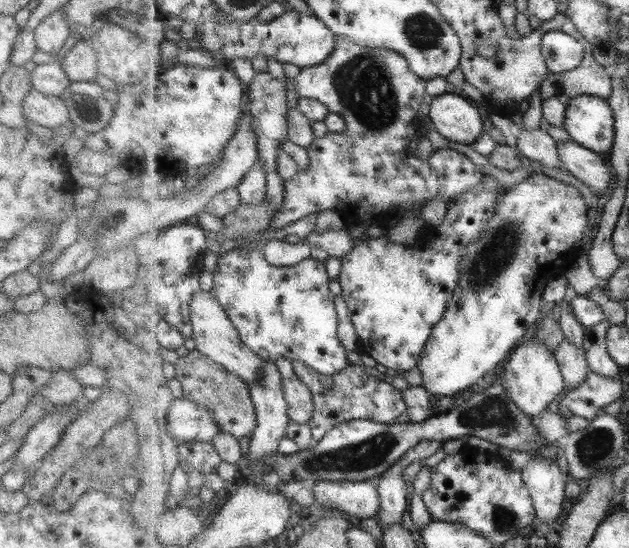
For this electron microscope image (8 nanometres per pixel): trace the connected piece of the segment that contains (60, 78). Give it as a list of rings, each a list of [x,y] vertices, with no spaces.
[[[55,59],[51,63],[37,65],[30,71],[32,89],[35,89],[47,97],[62,97],[69,80],[60,68],[60,60]]]

